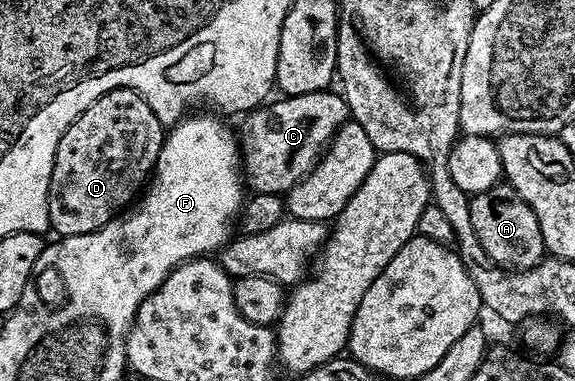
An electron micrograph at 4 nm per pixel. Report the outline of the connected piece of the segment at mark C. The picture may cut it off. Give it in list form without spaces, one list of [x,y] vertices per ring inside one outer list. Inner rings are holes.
[[[333,91],[285,96],[277,98],[281,100],[275,101],[274,99],[268,106],[254,108],[253,111],[244,113],[242,120],[245,121],[241,124],[241,132],[239,128],[239,151],[244,183],[254,193],[262,192],[276,196],[288,194],[321,161],[321,157],[325,155],[329,145],[333,142],[333,135],[350,119],[348,102],[344,95],[340,91]]]

